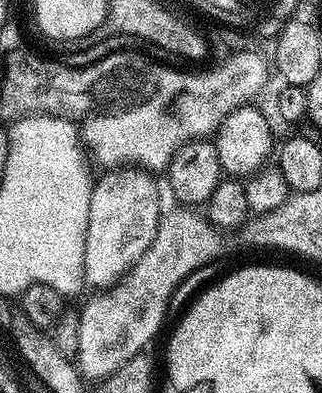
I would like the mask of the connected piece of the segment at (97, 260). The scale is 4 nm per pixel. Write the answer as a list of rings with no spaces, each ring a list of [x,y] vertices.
[[[134,167],[129,170],[130,177],[138,181],[134,193],[121,193],[125,183],[125,172],[114,171],[110,177],[111,193],[91,192],[88,207],[88,235],[84,251],[84,275],[86,285],[94,291],[108,289],[119,281],[150,249],[154,236],[158,233],[158,223],[164,216],[162,201],[157,197],[153,176],[144,175],[143,170]]]

